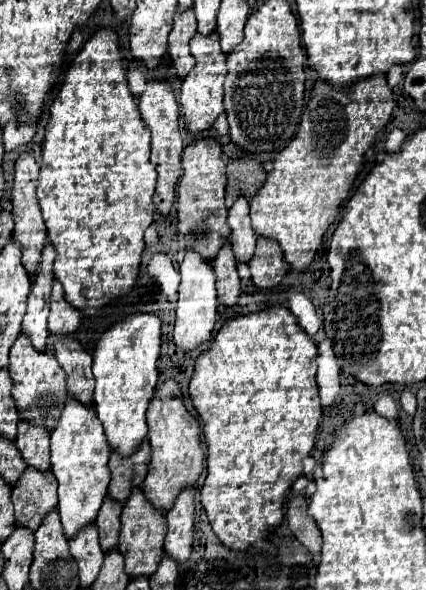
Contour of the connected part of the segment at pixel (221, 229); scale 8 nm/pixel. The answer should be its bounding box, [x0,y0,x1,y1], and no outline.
[177,137,231,261]

